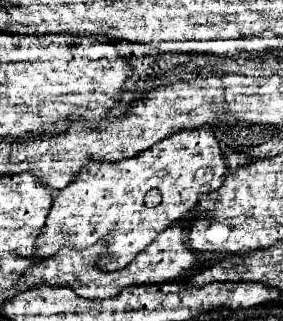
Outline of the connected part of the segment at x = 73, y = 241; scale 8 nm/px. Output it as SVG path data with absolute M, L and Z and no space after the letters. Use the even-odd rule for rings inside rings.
M208 126L180 130L136 158L112 164L92 161L76 174L74 182L56 190L44 230L38 234L32 260L38 262L44 248L50 252L48 256L52 256L52 252L58 252L62 246L82 250L96 242L104 242L108 250L97 260L97 266L108 272L122 270L162 230L184 220L196 206L200 194L216 192L222 186L226 172L226 160ZM154 188L162 194L162 204L146 208L142 198ZM72 204L78 204L78 210L74 210Z

